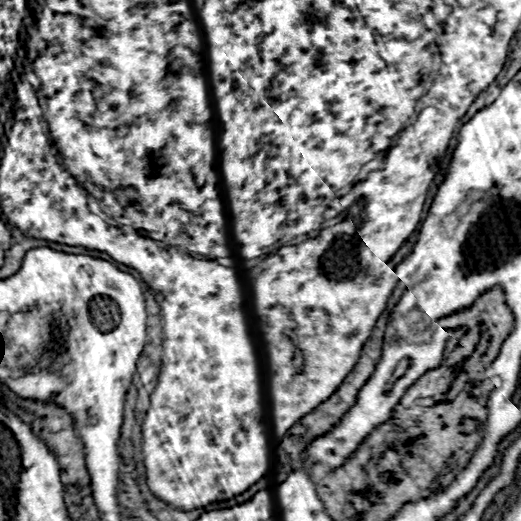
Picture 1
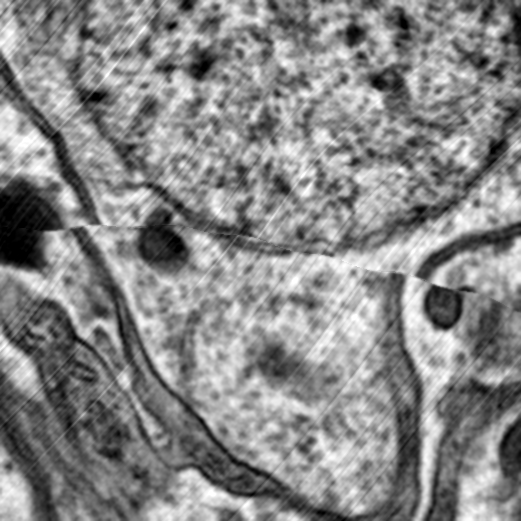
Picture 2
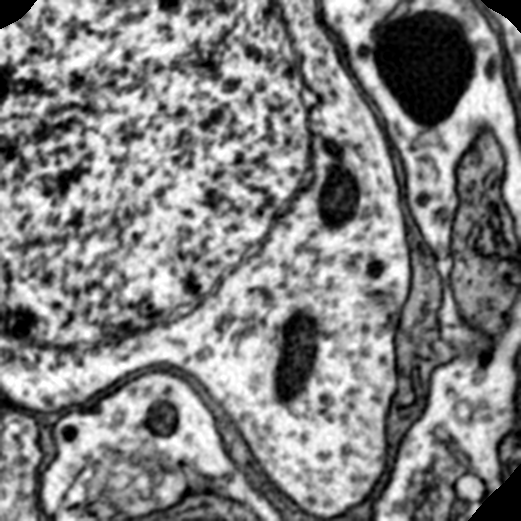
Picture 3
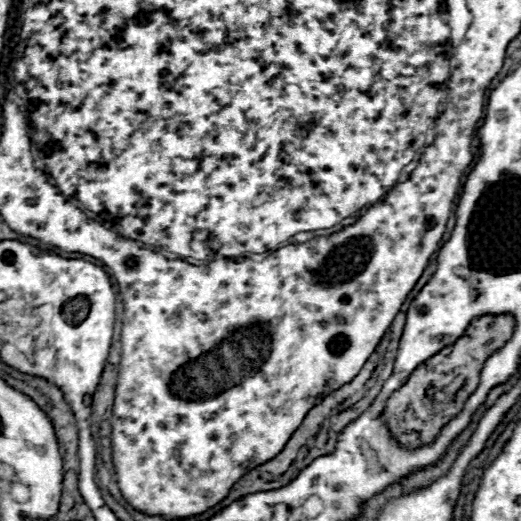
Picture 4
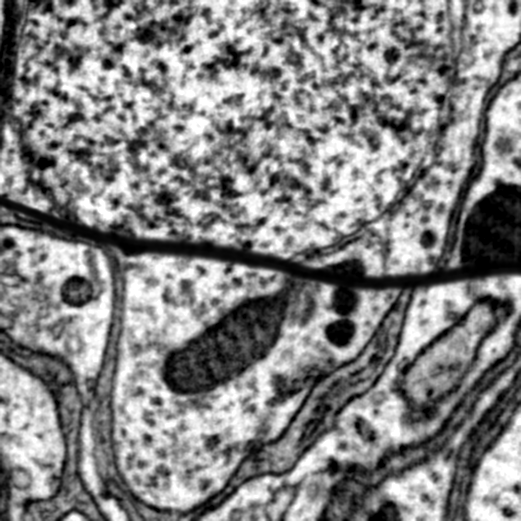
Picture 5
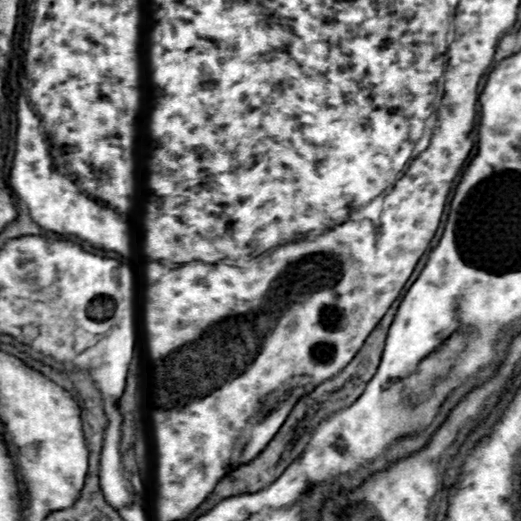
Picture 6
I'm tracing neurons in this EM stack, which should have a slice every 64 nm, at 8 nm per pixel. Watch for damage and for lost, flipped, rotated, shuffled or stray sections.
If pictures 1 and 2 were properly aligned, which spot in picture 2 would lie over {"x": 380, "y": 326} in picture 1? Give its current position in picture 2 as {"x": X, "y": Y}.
{"x": 120, "y": 301}

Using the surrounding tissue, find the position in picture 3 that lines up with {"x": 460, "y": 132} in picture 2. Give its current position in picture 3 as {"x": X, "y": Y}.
{"x": 35, "y": 287}

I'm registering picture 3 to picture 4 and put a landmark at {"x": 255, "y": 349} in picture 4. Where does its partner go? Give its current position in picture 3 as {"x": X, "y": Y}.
{"x": 306, "y": 323}

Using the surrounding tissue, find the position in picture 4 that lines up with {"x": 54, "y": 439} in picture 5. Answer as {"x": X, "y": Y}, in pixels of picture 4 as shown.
{"x": 53, "y": 453}

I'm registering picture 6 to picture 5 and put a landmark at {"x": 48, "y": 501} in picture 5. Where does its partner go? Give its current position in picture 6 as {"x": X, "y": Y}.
{"x": 68, "y": 512}

